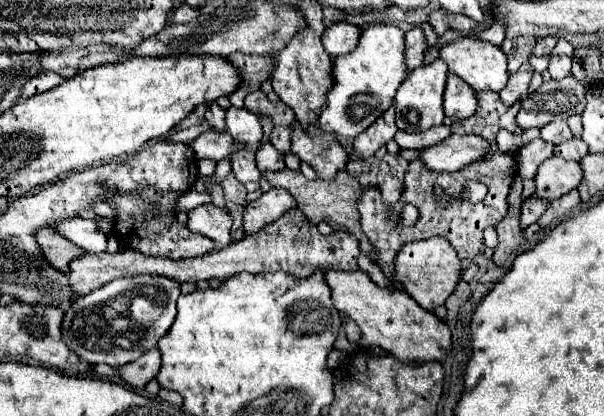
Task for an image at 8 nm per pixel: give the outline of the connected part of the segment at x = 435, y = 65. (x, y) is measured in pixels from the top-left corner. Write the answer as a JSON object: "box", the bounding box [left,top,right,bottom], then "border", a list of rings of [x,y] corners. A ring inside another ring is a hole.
{"box":[395,60,447,132],"border":[[[435,60],[427,66],[421,66],[413,70],[407,80],[399,86],[397,96],[395,96],[395,118],[397,118],[397,128],[405,132],[425,132],[433,126],[439,126],[445,118],[443,114],[443,90],[445,90],[445,80],[447,80],[447,66],[443,60]]]}

